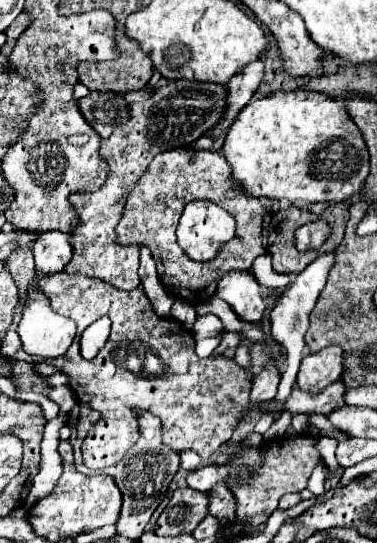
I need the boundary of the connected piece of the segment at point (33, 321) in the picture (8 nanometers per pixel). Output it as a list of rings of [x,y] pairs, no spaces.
[[[27,288],[27,304],[21,312],[21,320],[17,324],[17,334],[23,344],[23,350],[27,354],[43,356],[43,358],[57,358],[67,352],[67,348],[73,344],[73,334],[75,334],[75,322],[63,316],[57,316],[51,306],[49,298],[43,294],[41,288]]]

